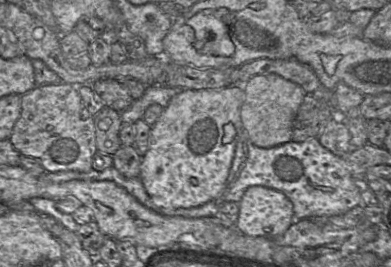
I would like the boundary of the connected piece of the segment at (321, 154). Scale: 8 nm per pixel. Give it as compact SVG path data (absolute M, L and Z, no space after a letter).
M244 128L238 139L232 166L222 191L216 198L198 207L176 209L157 206L145 191L139 177L126 178L113 166L103 171L94 169L88 172L44 171L38 179L55 183L70 180L112 181L125 188L141 204L155 212L165 216L184 218L214 217L223 203L239 203L246 190L252 186L264 186L283 192L293 203L296 220L342 215L355 206L362 205L361 185L353 179L345 157L339 157L322 146L318 137L308 138L304 142L290 141L279 146L262 148L251 142Z

